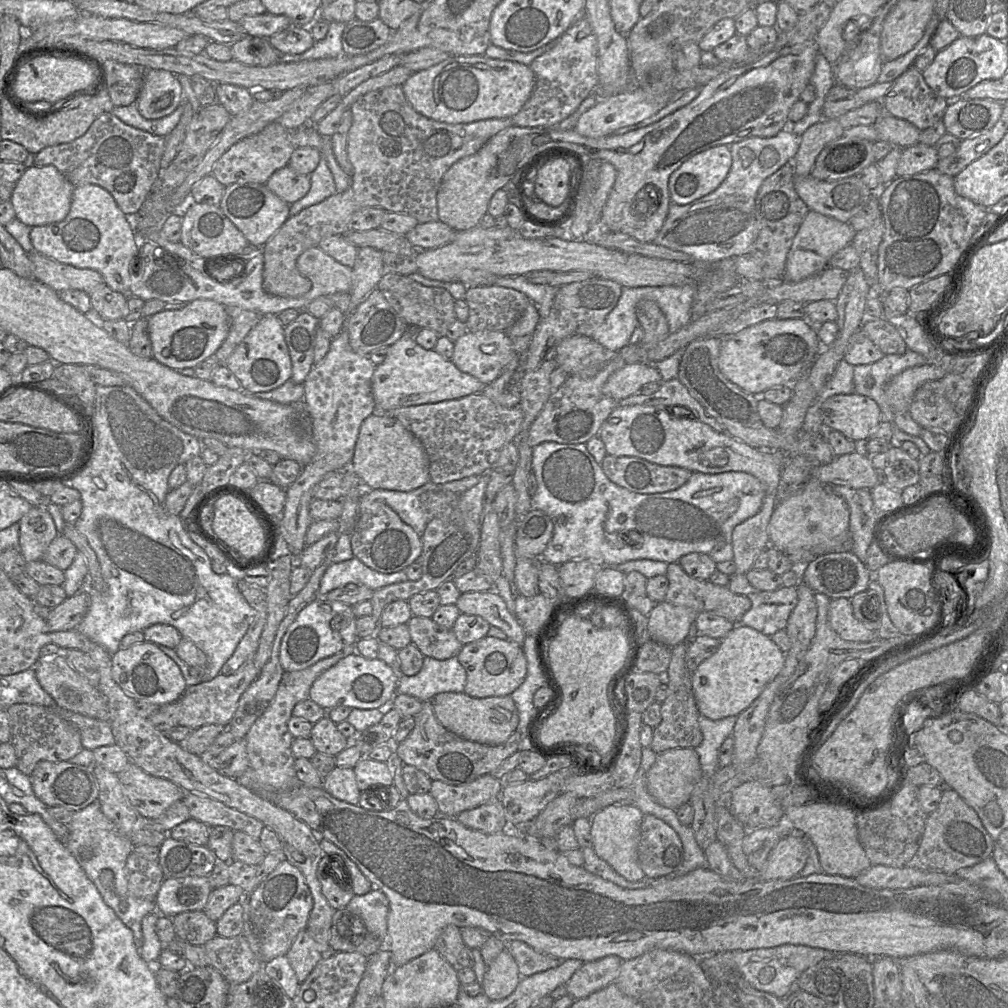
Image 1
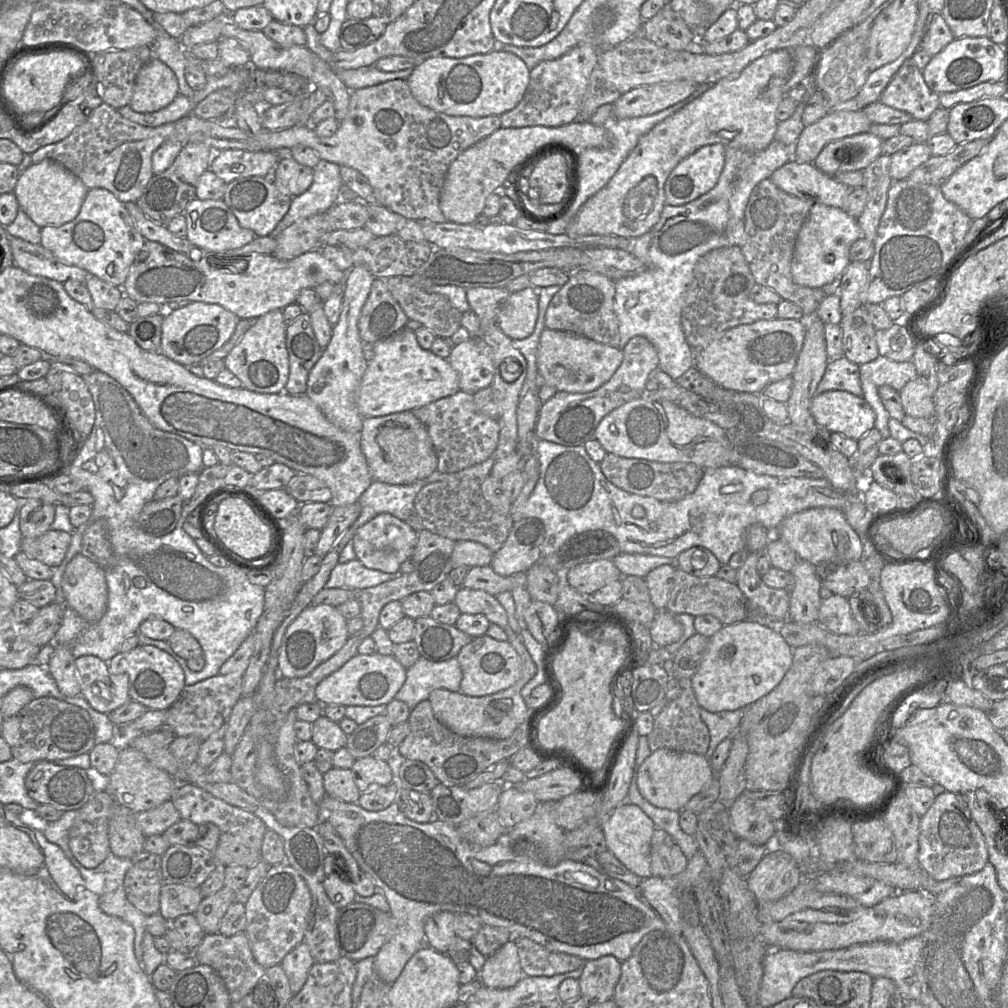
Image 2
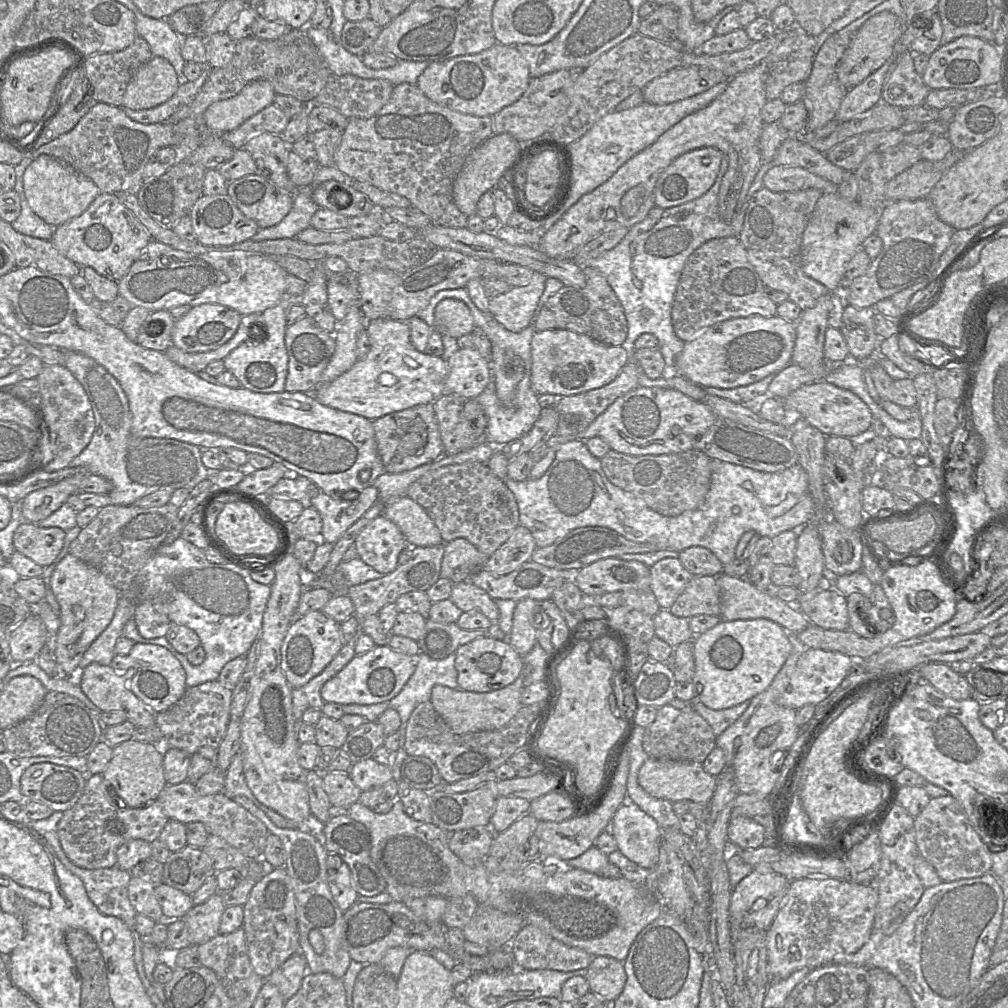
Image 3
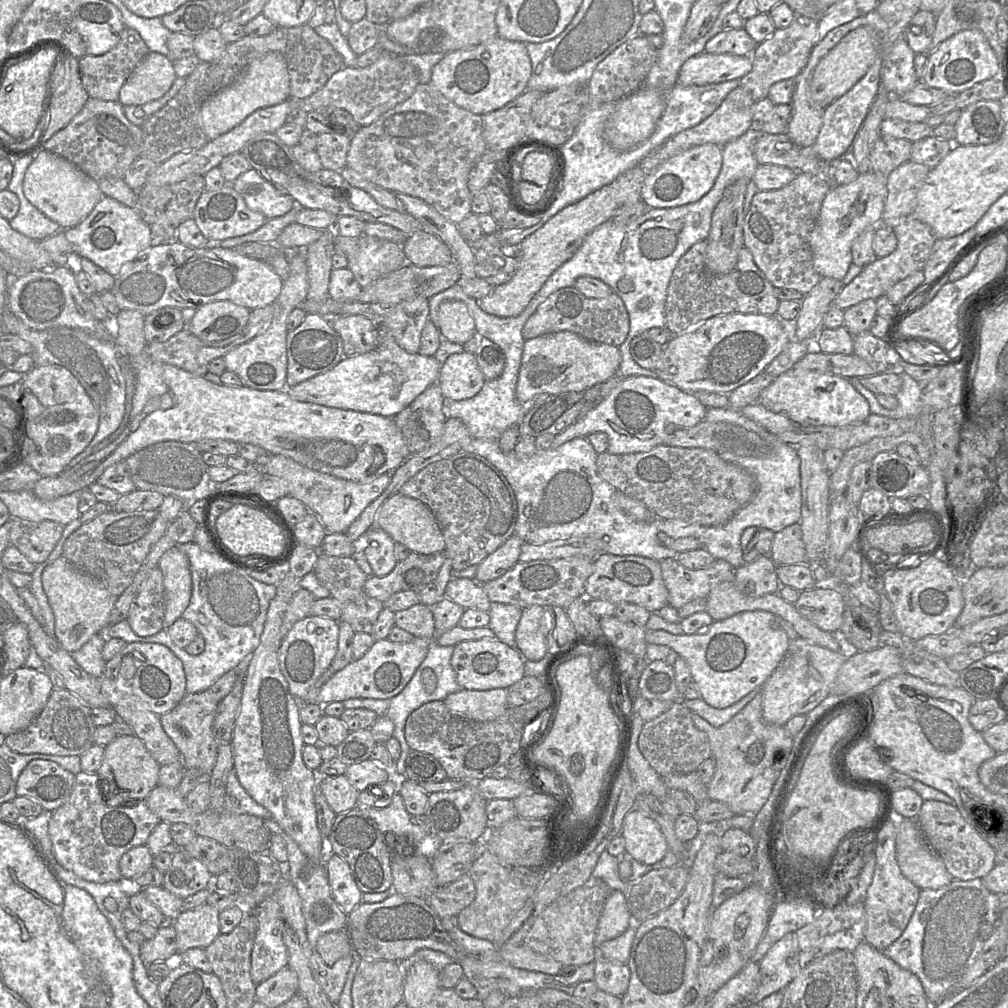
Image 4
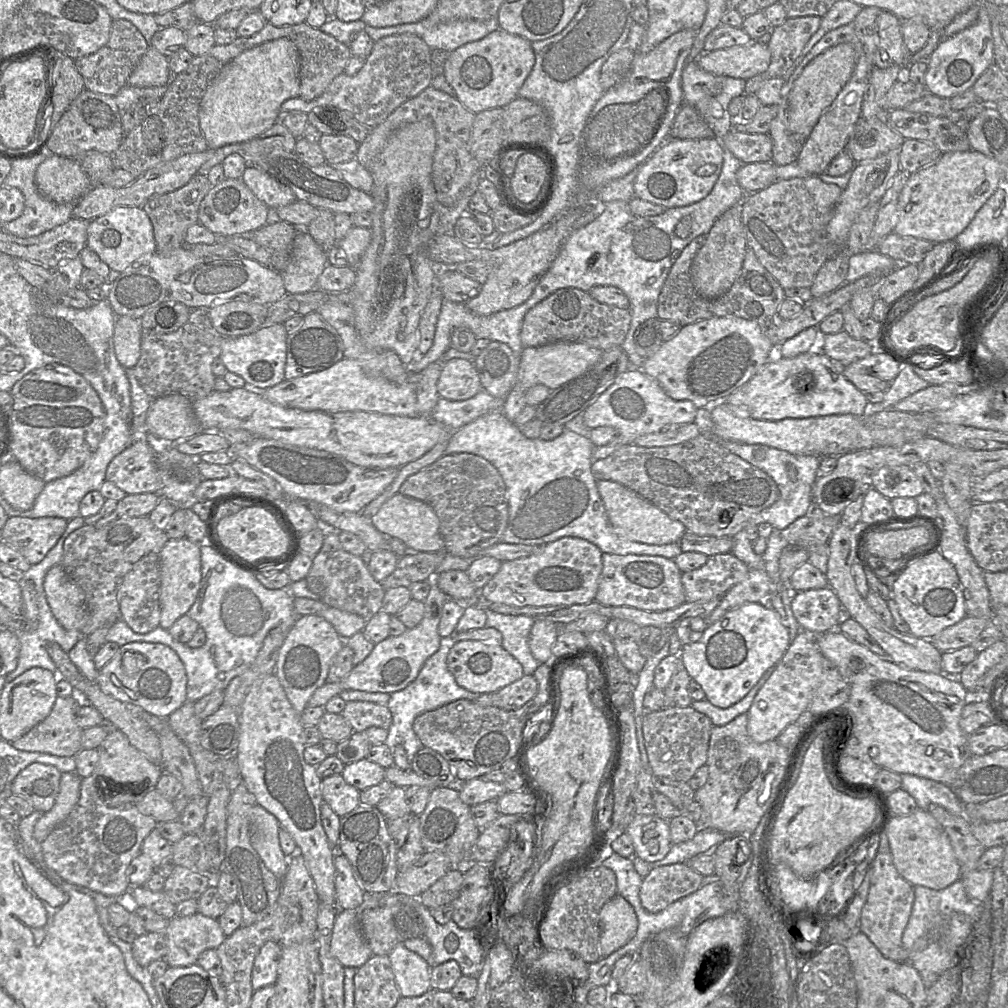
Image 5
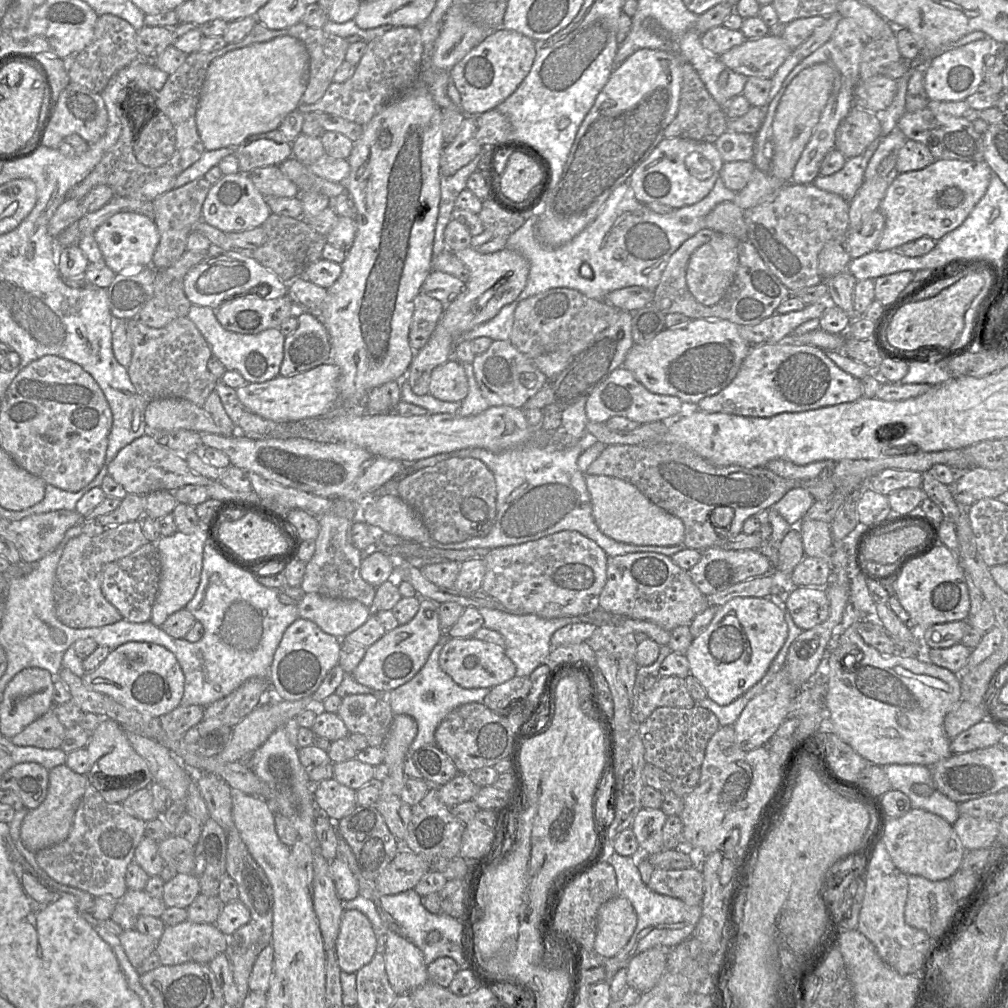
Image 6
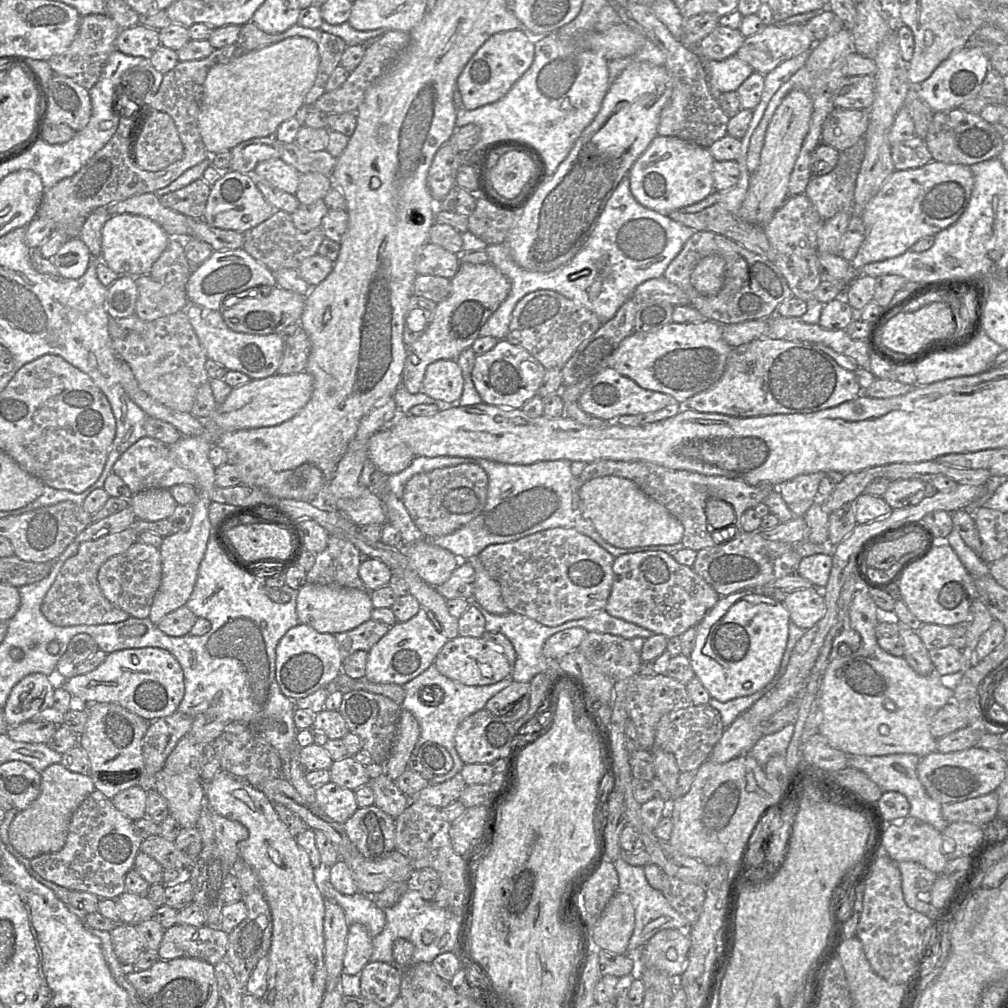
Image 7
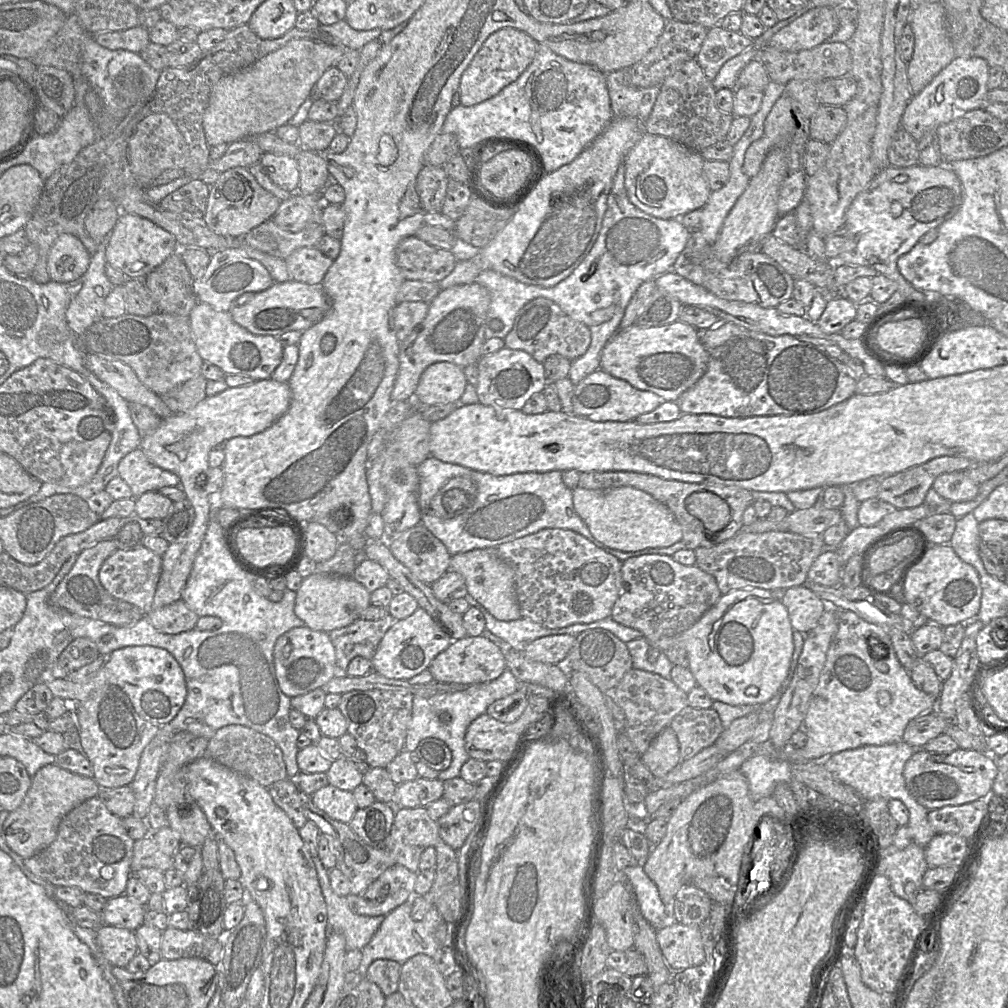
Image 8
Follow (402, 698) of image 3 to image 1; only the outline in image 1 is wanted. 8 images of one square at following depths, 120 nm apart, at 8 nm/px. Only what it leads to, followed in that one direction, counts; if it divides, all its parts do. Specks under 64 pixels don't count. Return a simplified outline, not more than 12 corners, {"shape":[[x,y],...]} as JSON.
{"shape":[[457,656],[424,657],[420,671],[402,675],[396,693],[430,701],[464,692]]}

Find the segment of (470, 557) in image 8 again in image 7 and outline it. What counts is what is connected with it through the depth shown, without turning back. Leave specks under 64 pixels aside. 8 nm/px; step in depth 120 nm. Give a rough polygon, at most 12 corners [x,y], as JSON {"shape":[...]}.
{"shape":[[469,558],[475,571],[473,600],[491,614],[509,609],[498,582],[479,558]]}

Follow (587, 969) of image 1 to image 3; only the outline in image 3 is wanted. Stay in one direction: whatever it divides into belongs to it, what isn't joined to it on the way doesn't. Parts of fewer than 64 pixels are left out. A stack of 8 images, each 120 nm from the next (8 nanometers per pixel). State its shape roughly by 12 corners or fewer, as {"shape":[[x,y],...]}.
{"shape":[[596,956],[586,979],[606,1003],[623,991],[624,962]]}

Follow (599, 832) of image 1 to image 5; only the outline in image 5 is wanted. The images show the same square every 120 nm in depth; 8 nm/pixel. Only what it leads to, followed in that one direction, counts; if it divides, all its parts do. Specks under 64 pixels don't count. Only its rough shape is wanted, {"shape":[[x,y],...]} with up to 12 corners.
{"shape":[[637,816],[625,833],[634,856],[648,863],[672,845],[669,823]]}

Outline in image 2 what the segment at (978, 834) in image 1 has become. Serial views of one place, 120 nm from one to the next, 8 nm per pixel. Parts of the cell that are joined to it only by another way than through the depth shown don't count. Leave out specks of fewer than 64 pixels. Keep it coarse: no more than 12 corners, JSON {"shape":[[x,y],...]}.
{"shape":[[963,797],[920,817],[918,863],[935,881],[988,862]]}

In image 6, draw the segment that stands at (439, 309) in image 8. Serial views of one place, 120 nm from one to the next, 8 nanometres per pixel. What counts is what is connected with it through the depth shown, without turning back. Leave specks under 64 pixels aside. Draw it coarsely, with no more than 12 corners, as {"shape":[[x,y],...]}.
{"shape":[[508,248],[454,255],[468,268],[408,368],[413,393],[431,372],[459,337],[494,318],[527,283],[529,262]]}

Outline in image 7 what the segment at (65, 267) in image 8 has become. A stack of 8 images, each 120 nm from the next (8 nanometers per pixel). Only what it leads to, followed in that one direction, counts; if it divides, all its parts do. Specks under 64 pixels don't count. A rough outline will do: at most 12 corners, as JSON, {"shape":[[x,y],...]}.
{"shape":[[77,237],[51,260],[61,278],[77,279],[91,257]]}

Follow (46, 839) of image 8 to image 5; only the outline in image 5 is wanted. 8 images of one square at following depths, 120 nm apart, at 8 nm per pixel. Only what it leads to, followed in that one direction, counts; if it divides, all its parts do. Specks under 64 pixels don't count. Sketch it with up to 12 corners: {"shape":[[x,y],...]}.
{"shape":[[61,774],[53,807],[34,826],[43,842],[70,814],[80,795],[81,777]]}

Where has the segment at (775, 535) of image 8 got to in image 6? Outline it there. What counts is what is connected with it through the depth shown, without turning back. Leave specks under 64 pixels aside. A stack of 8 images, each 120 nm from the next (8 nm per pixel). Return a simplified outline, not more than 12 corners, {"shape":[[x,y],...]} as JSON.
{"shape":[[711,547],[689,570],[706,597],[770,574],[756,549]]}

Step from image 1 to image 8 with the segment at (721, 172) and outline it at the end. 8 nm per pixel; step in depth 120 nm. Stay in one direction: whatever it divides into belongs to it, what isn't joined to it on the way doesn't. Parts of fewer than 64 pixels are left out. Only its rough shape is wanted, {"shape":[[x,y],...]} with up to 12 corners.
{"shape":[[645,133],[628,152],[632,204],[662,219],[702,208],[705,159]]}

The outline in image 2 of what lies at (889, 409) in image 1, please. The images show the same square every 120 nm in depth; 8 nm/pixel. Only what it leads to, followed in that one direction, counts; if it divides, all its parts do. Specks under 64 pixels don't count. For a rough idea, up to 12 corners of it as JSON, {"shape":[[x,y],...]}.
{"shape":[[879,355],[859,365],[862,397],[875,413],[874,428],[888,438],[890,415],[878,387],[900,391],[917,378],[912,361]]}

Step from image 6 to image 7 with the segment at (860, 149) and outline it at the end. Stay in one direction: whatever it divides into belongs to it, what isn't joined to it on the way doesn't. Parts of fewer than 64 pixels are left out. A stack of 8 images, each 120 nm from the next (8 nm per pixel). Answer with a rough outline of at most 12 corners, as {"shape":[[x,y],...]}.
{"shape":[[835,108],[821,143],[843,152],[865,135],[868,111]]}

